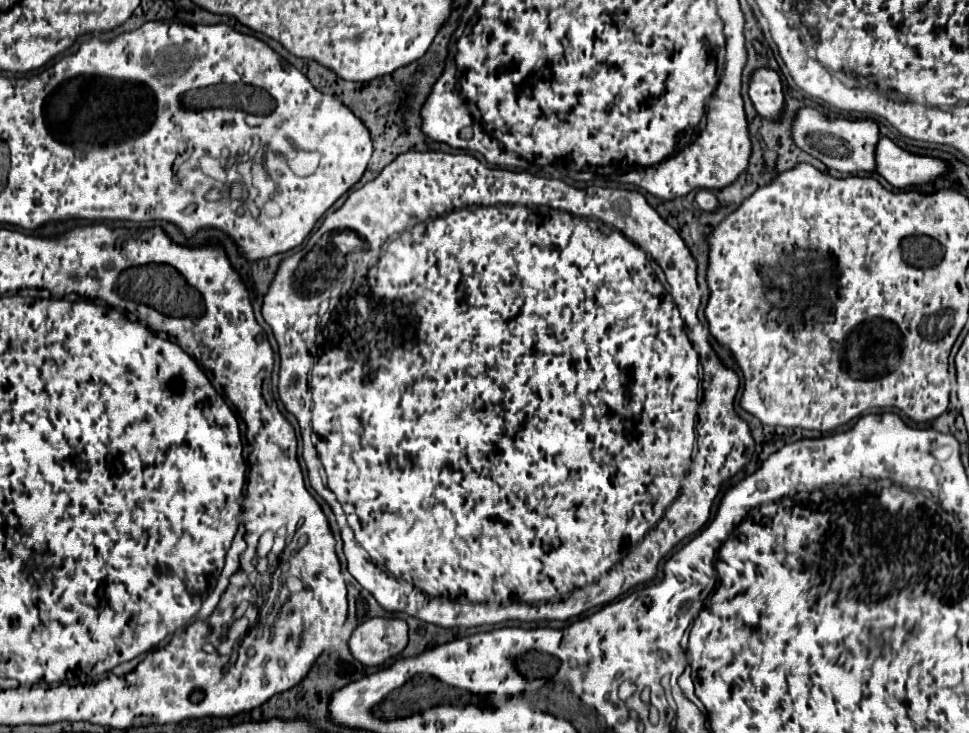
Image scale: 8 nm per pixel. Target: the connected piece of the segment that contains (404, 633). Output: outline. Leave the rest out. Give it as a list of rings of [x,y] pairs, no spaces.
[[[370,618],[350,636],[350,652],[364,666],[378,666],[398,656],[408,644],[408,624],[398,618]]]

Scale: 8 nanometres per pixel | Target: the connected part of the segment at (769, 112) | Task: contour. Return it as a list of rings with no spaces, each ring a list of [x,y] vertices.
[[[758,68],[750,76],[750,100],[754,108],[770,120],[780,118],[784,96],[782,96],[782,82],[778,72],[772,68]]]

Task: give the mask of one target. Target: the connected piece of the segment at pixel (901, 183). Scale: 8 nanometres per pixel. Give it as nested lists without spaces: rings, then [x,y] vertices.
[[[880,134],[876,146],[876,172],[894,188],[908,188],[930,182],[938,176],[944,176],[946,170],[946,162],[930,156],[910,154]]]

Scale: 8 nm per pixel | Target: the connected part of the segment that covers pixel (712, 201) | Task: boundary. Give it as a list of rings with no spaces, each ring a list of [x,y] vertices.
[[[700,190],[700,192],[696,192],[694,200],[696,200],[696,204],[698,204],[704,212],[712,212],[712,210],[716,210],[716,206],[718,206],[718,200],[716,200],[716,196],[714,196],[710,190]]]

